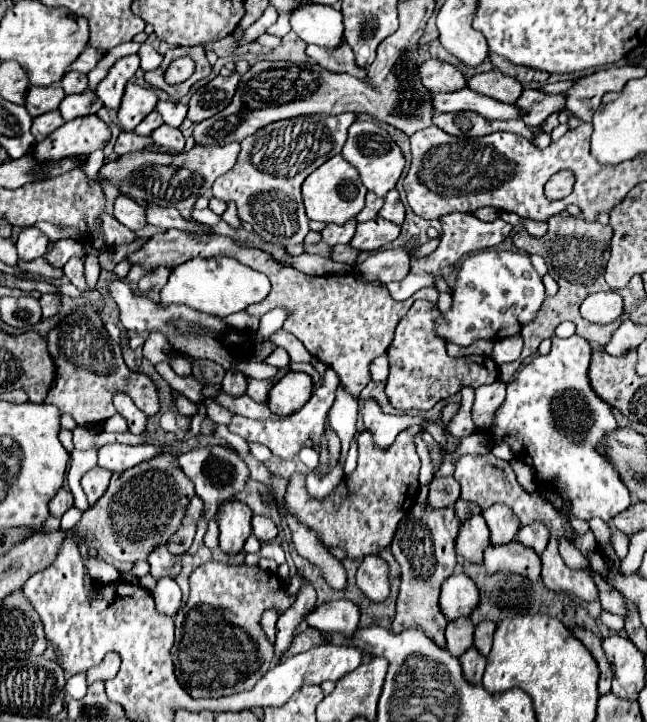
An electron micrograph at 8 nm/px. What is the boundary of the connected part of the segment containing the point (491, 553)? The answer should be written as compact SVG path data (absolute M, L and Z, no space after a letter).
M512 540L506 546L488 546L484 552L484 568L488 572L518 572L528 576L532 582L540 580L540 558L530 548Z

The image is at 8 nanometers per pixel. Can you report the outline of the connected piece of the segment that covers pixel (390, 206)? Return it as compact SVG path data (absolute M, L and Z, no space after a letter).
M390 190L386 194L386 202L384 208L380 210L380 216L394 222L394 224L402 224L404 222L404 204L400 202L398 190Z

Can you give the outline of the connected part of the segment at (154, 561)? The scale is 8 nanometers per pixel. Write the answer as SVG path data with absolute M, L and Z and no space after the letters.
M166 546L154 548L154 552L148 556L150 564L150 576L154 578L176 578L180 574L180 556L171 554Z

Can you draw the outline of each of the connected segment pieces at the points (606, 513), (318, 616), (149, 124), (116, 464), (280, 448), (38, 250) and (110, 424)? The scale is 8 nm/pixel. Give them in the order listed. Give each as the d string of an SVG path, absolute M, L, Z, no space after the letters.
M580 336L570 338L552 338L552 350L546 356L536 356L530 364L526 364L516 378L508 384L508 396L502 404L502 408L496 412L496 426L490 430L490 440L508 442L512 452L526 462L530 462L530 468L538 482L554 484L556 488L566 490L566 498L574 506L574 516L582 520L600 518L604 522L610 522L616 514L630 508L630 494L626 486L622 484L618 472L612 468L612 464L606 460L606 456L596 452L596 442L610 430L614 430L618 424L610 412L610 406L600 400L588 382L588 366L590 366L590 344Z
M330 600L316 606L312 612L304 616L310 628L316 630L332 630L344 636L350 636L358 628L360 610L350 600Z
M152 110L136 128L134 128L134 132L136 134L142 134L142 136L150 136L158 126L162 126L164 122L162 122L162 118L160 118L160 114L158 114L158 110Z
M104 444L98 452L98 464L102 468L110 468L112 472L122 472L140 462L152 460L158 454L162 454L162 450L154 444L138 444L138 446Z
M328 368L326 370L326 376L324 376L324 384L318 388L318 392L312 396L312 400L308 402L308 406L304 406L302 410L298 410L296 414L292 414L290 418L282 420L282 422L256 422L256 420L248 420L248 418L242 418L242 416L234 416L228 430L246 438L246 440L254 440L254 442L260 442L264 446L268 446L272 450L272 454L280 456L280 458L290 458L290 456L296 456L300 452L300 448L304 448L308 444L308 438L314 446L320 444L320 438L322 438L322 432L324 432L324 408L330 408L332 402L334 402L334 392L336 392L336 386L338 386L338 374Z
M24 228L16 240L20 260L36 260L48 250L48 236L38 228Z
M116 413L112 418L109 418L103 425L104 432L126 432L128 426L126 420Z

